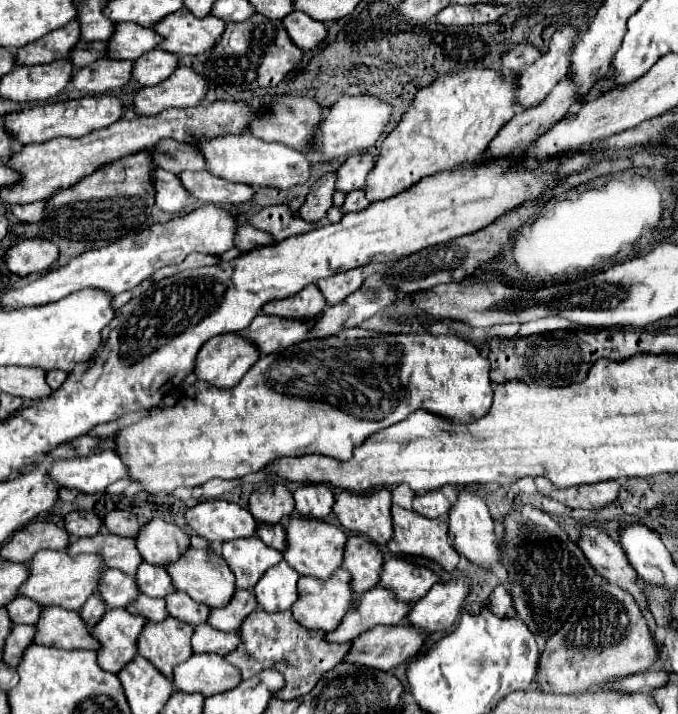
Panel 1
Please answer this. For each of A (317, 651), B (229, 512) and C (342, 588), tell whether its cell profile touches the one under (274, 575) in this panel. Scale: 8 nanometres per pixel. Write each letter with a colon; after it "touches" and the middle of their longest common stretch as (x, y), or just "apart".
A: touches (272, 612)
B: apart
C: touches (296, 591)

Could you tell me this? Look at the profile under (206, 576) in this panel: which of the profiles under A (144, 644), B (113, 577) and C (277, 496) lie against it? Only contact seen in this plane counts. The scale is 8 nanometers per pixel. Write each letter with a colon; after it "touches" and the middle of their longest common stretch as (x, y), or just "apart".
A: apart
B: apart
C: apart

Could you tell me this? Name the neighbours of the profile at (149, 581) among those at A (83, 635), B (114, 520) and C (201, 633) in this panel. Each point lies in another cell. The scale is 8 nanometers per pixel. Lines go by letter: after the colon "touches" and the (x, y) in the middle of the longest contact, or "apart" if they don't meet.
A: apart
B: apart
C: apart

